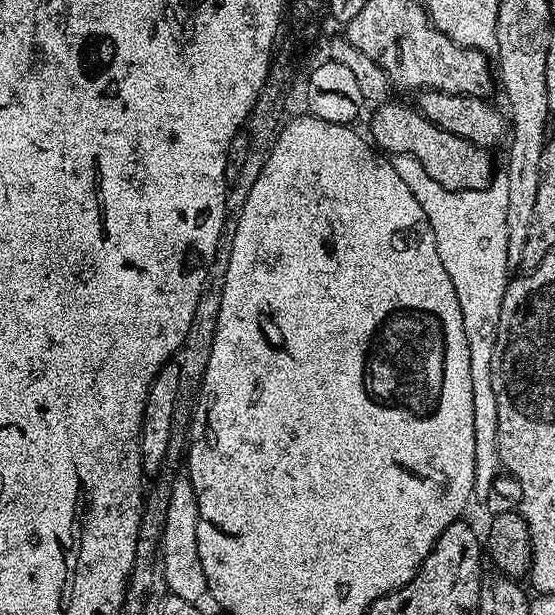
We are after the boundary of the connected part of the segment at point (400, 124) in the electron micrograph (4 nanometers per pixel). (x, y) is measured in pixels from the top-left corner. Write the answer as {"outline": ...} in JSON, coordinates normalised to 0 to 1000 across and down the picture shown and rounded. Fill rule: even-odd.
{"outline":[[[710,171],[683,172],[672,180],[674,193],[667,198],[665,223],[683,246],[703,254],[733,250],[757,260],[768,285],[804,309],[868,309],[883,301],[894,278],[881,242],[796,211],[755,185],[751,177],[723,179]]]}

